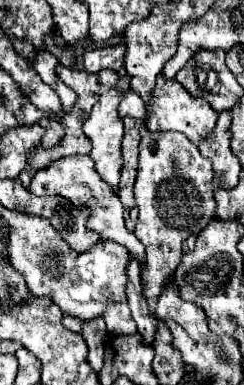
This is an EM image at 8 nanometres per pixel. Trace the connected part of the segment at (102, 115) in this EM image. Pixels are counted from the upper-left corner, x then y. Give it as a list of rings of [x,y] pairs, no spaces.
[[[122,77],[118,81],[116,88],[112,88],[107,93],[100,95],[99,100],[92,107],[90,117],[84,121],[84,135],[92,143],[90,157],[96,163],[94,167],[98,171],[98,175],[102,177],[102,181],[106,181],[114,191],[118,191],[118,183],[120,183],[120,171],[122,171],[122,153],[120,153],[120,147],[122,147],[122,135],[124,135],[124,125],[122,125],[122,119],[120,119],[117,109],[124,93],[126,93],[126,89],[128,89],[128,85],[130,85],[130,79]]]

